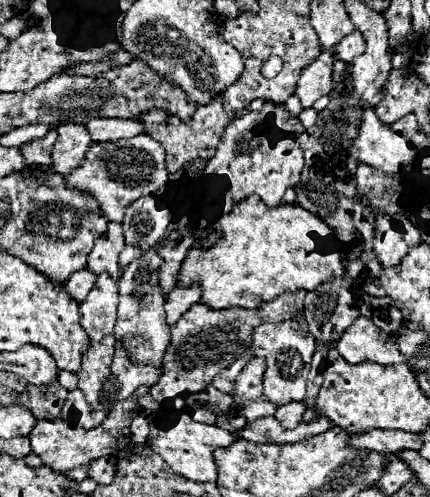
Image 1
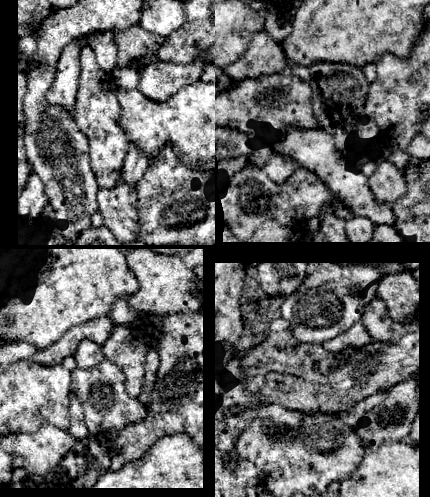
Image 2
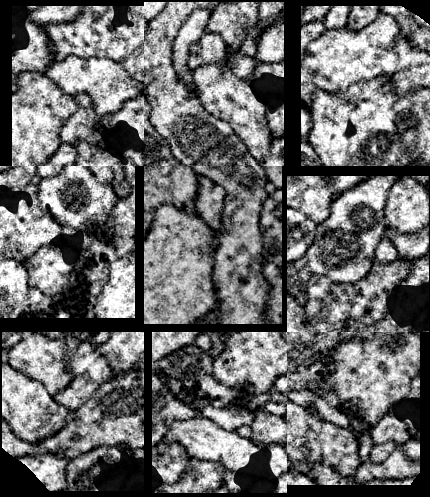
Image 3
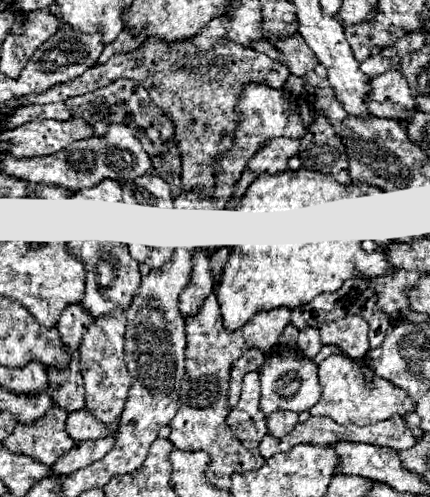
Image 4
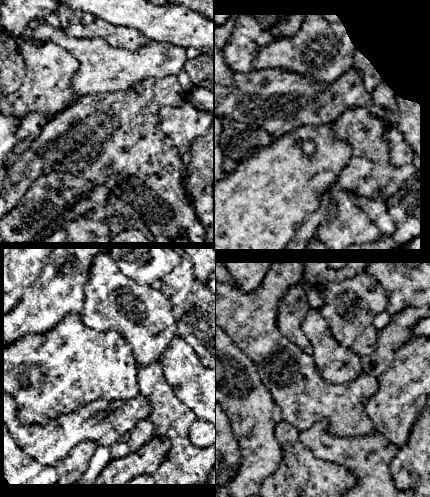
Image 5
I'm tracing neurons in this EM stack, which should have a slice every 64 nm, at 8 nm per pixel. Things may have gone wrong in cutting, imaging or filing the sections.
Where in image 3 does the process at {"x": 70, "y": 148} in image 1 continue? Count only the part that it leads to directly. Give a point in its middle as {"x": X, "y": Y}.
{"x": 408, "y": 245}

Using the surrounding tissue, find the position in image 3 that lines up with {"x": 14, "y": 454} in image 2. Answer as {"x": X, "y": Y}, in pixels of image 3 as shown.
{"x": 21, "y": 286}

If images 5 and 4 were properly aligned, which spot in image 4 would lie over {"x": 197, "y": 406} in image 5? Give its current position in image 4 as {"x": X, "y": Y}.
{"x": 91, "y": 392}

